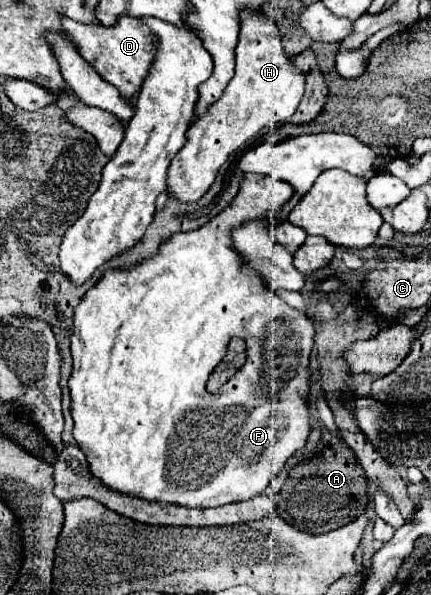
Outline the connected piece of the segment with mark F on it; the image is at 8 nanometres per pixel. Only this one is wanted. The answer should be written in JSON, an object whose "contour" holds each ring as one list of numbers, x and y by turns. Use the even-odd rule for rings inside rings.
{"contour":[[245,174,239,194,233,198,233,202,223,212,219,212,209,224,205,224,205,228,199,228,195,232,173,234,167,242,161,244,159,252,155,256,151,256,149,260,145,260,129,270,107,272,91,290,87,290,81,304,75,308,73,322,71,322,73,370,71,370,71,378,67,382,69,390,71,390,71,416,75,422,73,438,75,438,77,446,85,452,89,466,91,466,91,474,97,476,105,486,109,486,117,492,125,492,131,496,139,496,139,498,155,500,155,502,163,502,163,504,179,504,179,506,187,506,187,508,211,508,211,506,249,500,249,498,261,494,267,488,269,480,281,472,281,466,287,462,287,458,291,458,297,450,301,450,305,446,309,432,313,428,311,422,307,420,309,408,307,408,307,400,305,400,305,392,309,396,309,380,311,380,309,356,313,350,313,336,315,336,313,322,307,318,305,312,287,306,273,290,269,290,267,280,257,270,251,270,247,266,245,258,241,256,241,252,237,252,237,248,233,246,233,238,231,238,233,228,237,228,245,222,253,222,253,220,267,218,269,226,275,230,277,224,283,222,281,210,291,200,291,196,293,196,293,188,283,180,275,180,271,176,259,176,259,174],[233,336,239,336,245,340,247,362,245,362,243,370,239,370,235,374,235,378,229,380,229,384,223,384,217,390,217,394,209,394,205,390,205,382,207,382,209,374,213,372,213,368,223,360,227,344]]}

